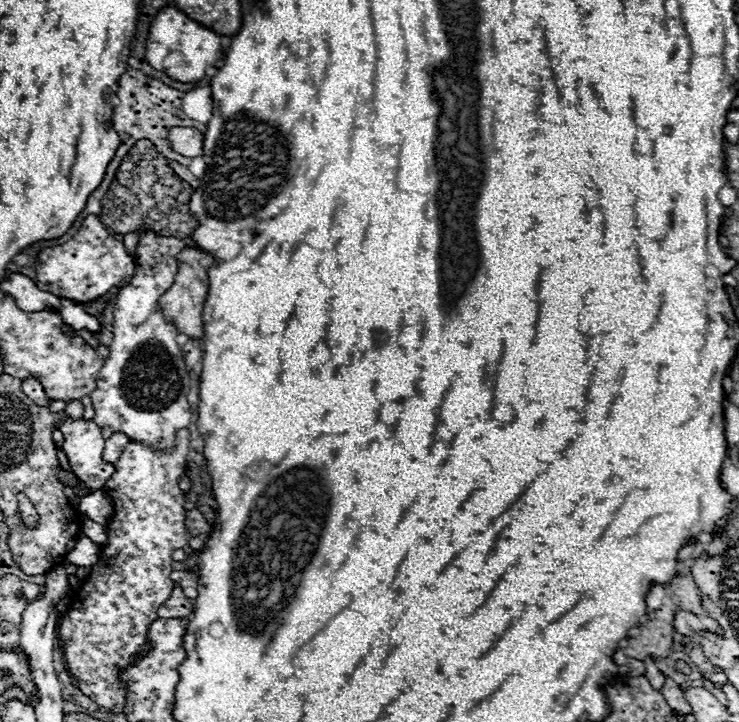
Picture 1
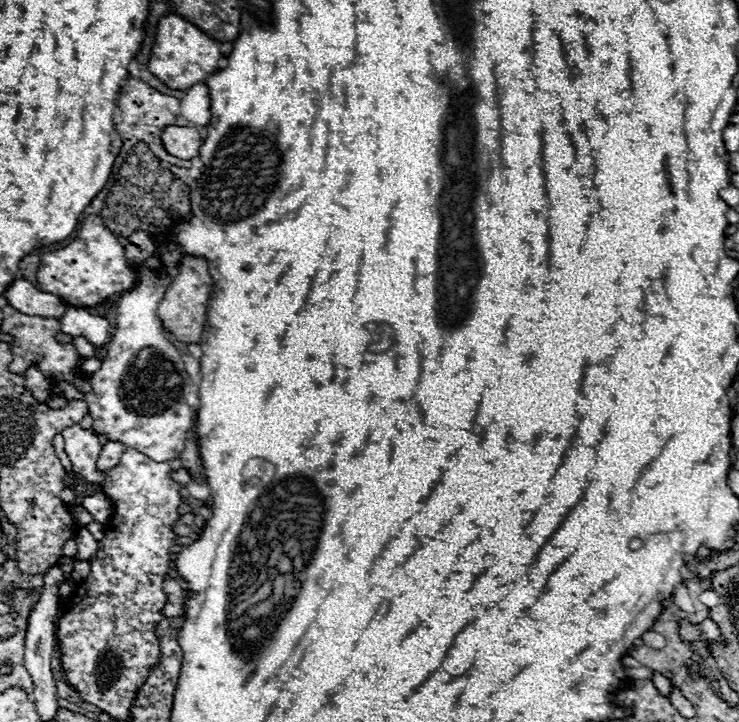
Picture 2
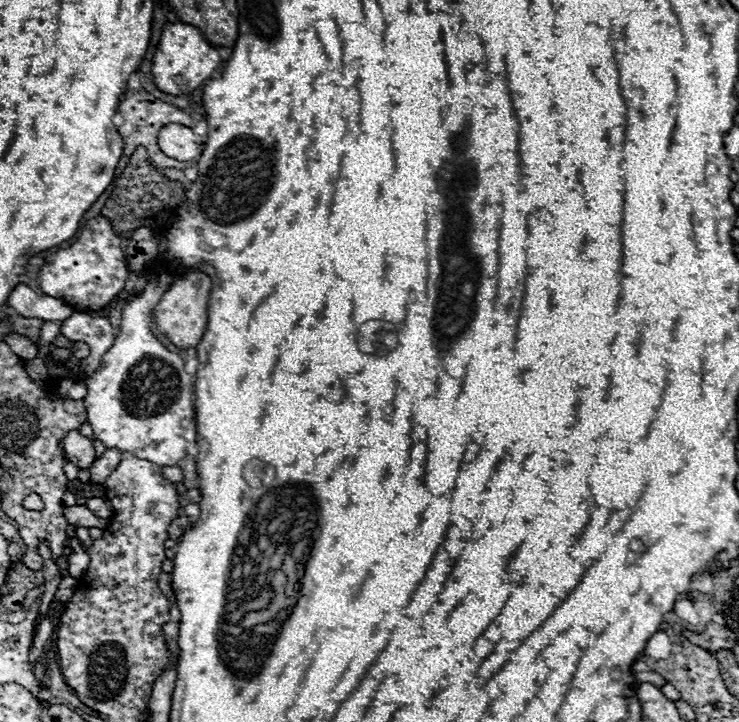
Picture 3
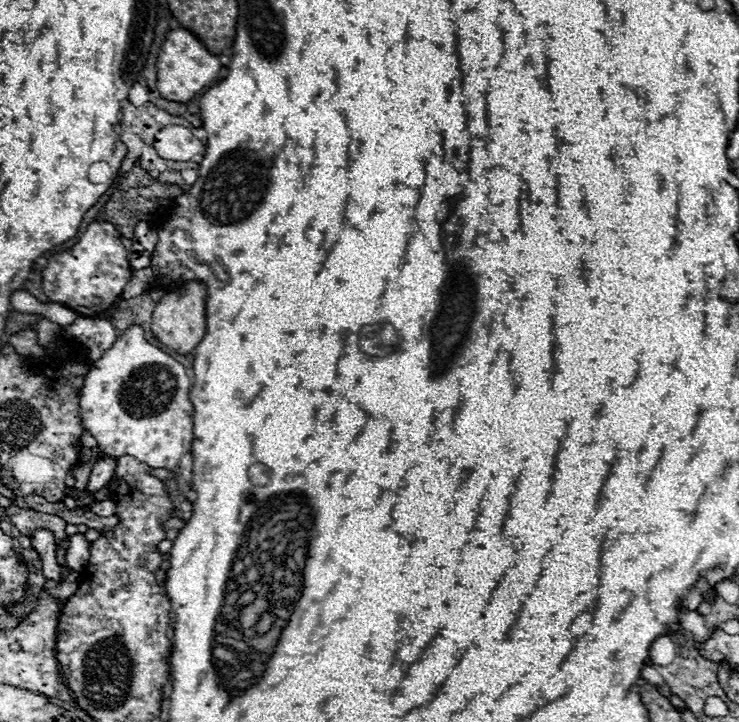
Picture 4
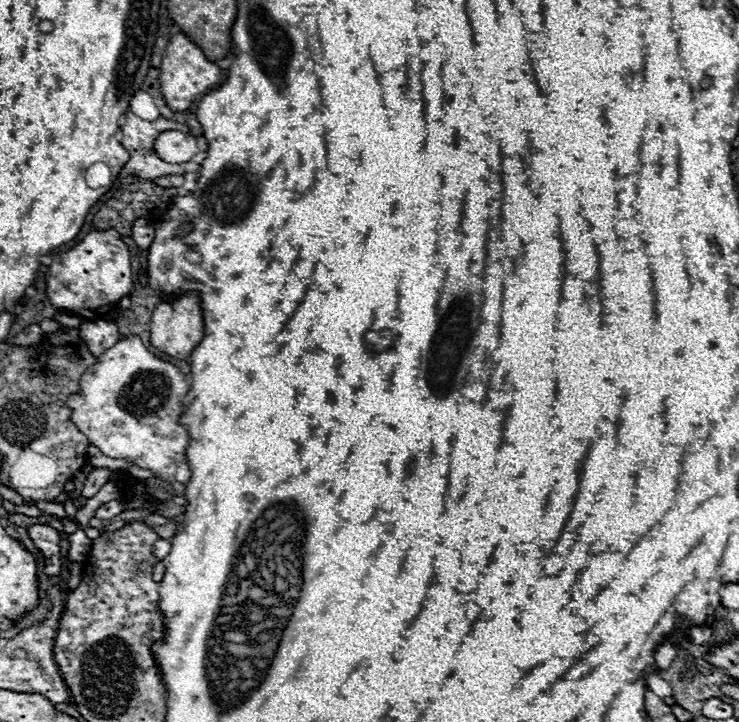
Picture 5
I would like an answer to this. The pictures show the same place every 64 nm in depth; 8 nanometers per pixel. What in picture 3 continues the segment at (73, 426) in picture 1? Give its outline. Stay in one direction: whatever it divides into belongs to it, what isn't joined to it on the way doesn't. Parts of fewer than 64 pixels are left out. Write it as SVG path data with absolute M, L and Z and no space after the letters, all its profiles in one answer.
M70 430L62 442L64 442L64 450L66 450L70 462L76 468L90 468L92 462L96 460L94 440L82 436L78 430Z

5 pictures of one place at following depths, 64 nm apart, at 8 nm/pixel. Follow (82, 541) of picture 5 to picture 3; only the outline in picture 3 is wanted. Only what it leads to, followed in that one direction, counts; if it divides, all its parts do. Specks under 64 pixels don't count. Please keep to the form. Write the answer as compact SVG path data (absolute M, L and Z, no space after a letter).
M70 538L70 546L72 546L74 552L68 556L68 560L70 560L68 572L70 572L70 576L74 576L74 578L82 578L82 576L86 574L86 570L88 570L90 556L80 548L80 544L78 544L76 538Z

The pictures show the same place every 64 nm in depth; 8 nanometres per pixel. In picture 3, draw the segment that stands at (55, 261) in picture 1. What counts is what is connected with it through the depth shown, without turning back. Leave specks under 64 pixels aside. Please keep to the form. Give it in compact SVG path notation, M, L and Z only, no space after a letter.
M104 216L90 218L86 222L86 226L82 228L82 232L80 232L80 240L76 240L70 248L64 248L64 250L58 250L54 254L48 254L44 258L44 266L38 272L38 280L40 280L42 292L52 296L52 298L64 300L70 308L74 308L78 312L104 308L120 290L124 290L128 276L130 276L130 270L128 270L128 262L126 262L124 250L120 246L120 238L114 234L110 222Z

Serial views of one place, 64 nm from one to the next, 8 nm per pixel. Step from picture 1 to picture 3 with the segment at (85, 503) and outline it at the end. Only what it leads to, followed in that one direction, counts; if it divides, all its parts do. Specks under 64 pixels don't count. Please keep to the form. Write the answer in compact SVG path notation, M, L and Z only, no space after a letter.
M88 498L86 508L92 510L98 518L110 518L112 516L112 504L102 498Z

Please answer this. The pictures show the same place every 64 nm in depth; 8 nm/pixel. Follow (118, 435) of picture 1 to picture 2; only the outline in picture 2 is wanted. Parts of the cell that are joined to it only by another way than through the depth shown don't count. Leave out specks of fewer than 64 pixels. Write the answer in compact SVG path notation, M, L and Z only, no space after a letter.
M106 442L102 448L102 454L98 458L98 468L100 472L108 472L110 468L114 468L120 462L120 454L124 452L124 444L122 442Z

